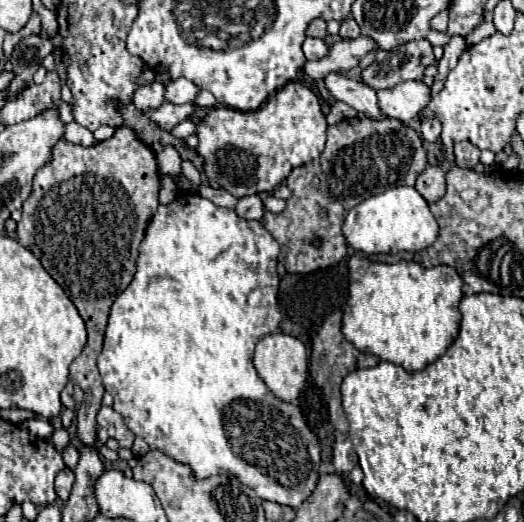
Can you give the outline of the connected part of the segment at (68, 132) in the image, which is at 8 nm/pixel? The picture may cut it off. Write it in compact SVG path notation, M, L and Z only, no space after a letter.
M70 122L66 128L64 128L64 136L62 140L70 142L70 144L78 144L78 146L92 146L96 140L92 136L90 130L86 130L84 126L78 126L76 122Z

